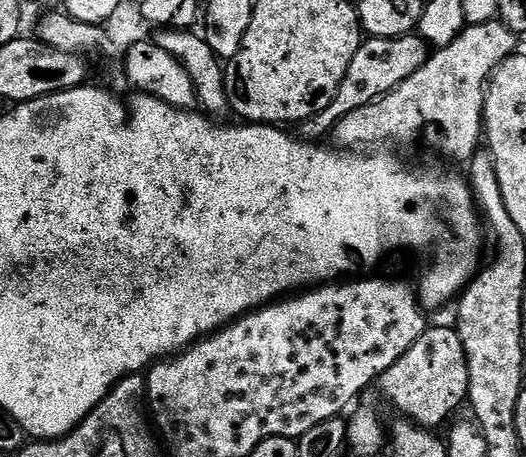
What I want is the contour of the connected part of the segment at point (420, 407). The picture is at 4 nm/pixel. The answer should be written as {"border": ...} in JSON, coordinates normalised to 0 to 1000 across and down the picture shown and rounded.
{"border":[[[859,711],[831,713],[810,720],[804,735],[797,735],[797,744],[789,744],[789,753],[781,753],[781,761],[774,761],[774,770],[766,770],[766,779],[759,779],[759,788],[751,788],[751,796],[743,796],[743,805],[736,805],[736,814],[728,814],[721,829],[721,847],[724,845],[724,862],[749,888],[757,899],[757,908],[768,910],[781,923],[795,926],[810,937],[831,937],[837,923],[846,923],[875,888],[886,886],[892,869],[892,816],[888,814],[888,779],[880,770],[880,744],[869,733],[867,720]]]}

